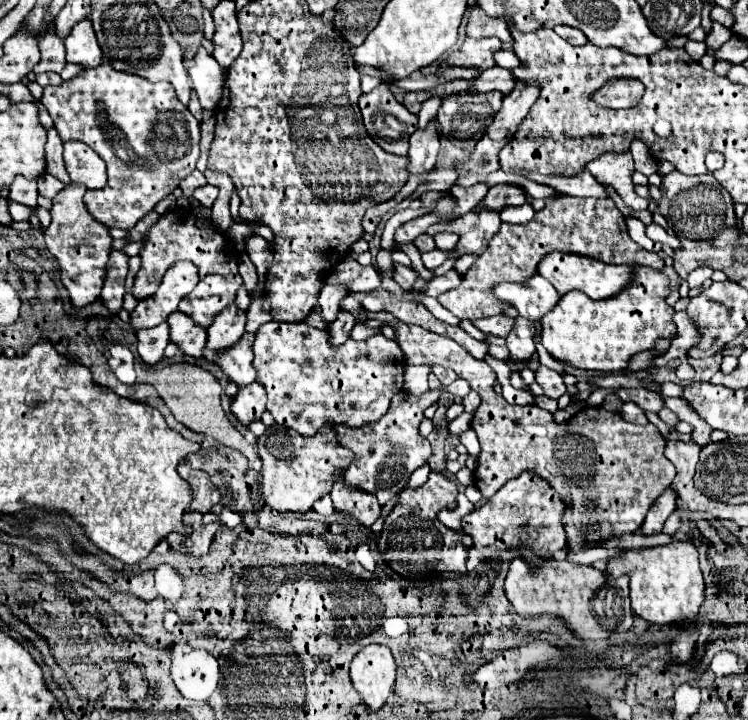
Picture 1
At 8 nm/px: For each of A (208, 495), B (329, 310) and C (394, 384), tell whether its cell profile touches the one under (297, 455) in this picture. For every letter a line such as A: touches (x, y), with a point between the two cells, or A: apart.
A: apart
B: apart
C: touches (302, 434)

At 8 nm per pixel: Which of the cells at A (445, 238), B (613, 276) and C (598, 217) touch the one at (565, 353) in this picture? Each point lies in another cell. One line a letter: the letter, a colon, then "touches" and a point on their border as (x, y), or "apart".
A: apart
B: touches (601, 299)
C: touches (647, 266)

